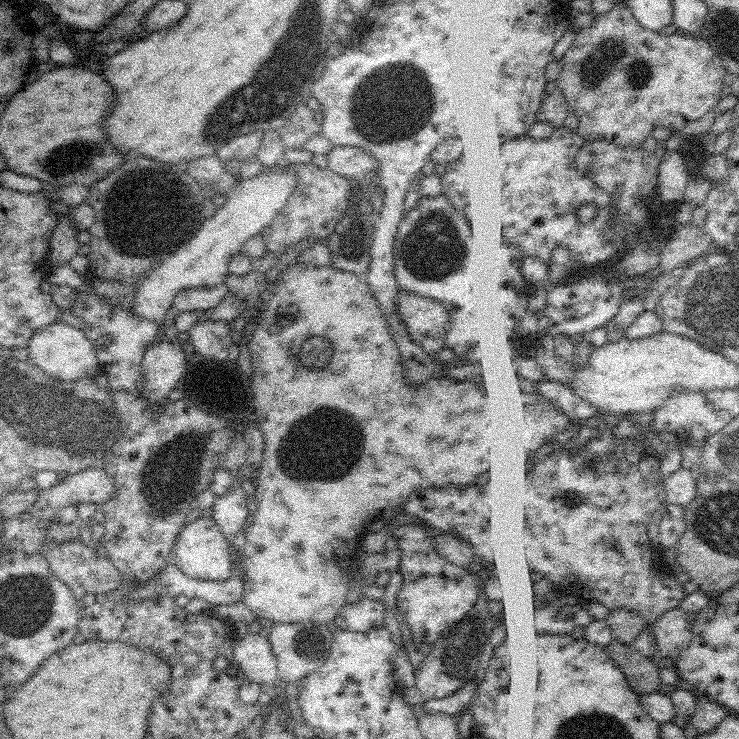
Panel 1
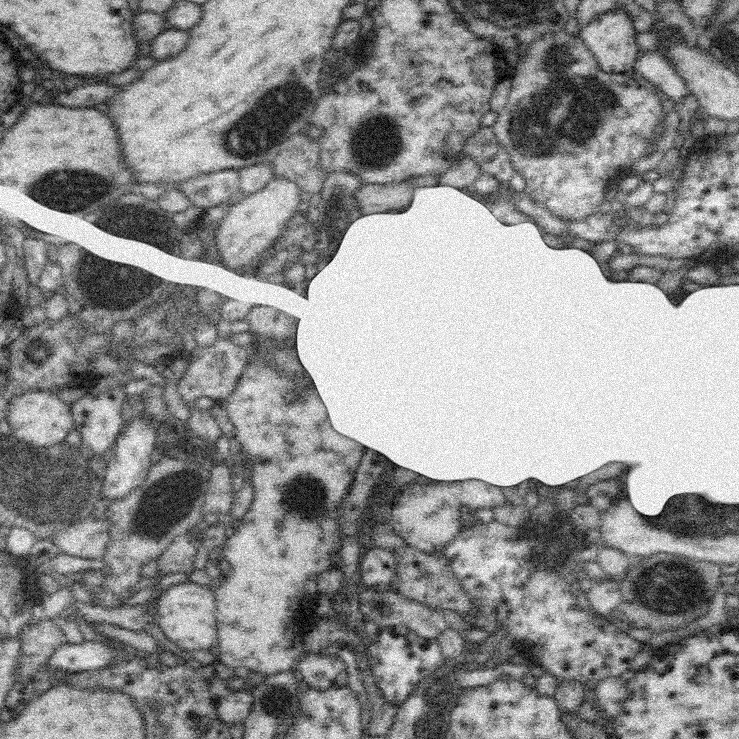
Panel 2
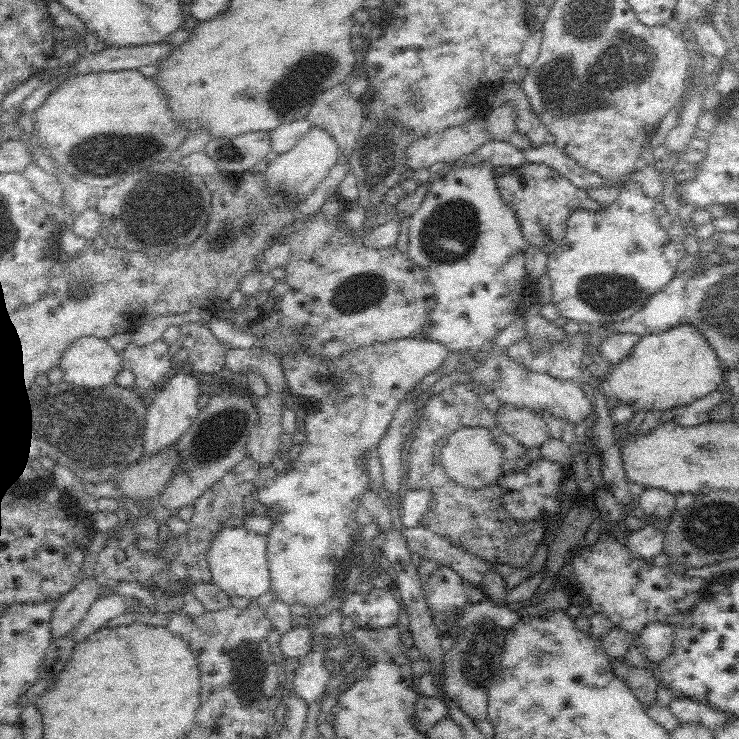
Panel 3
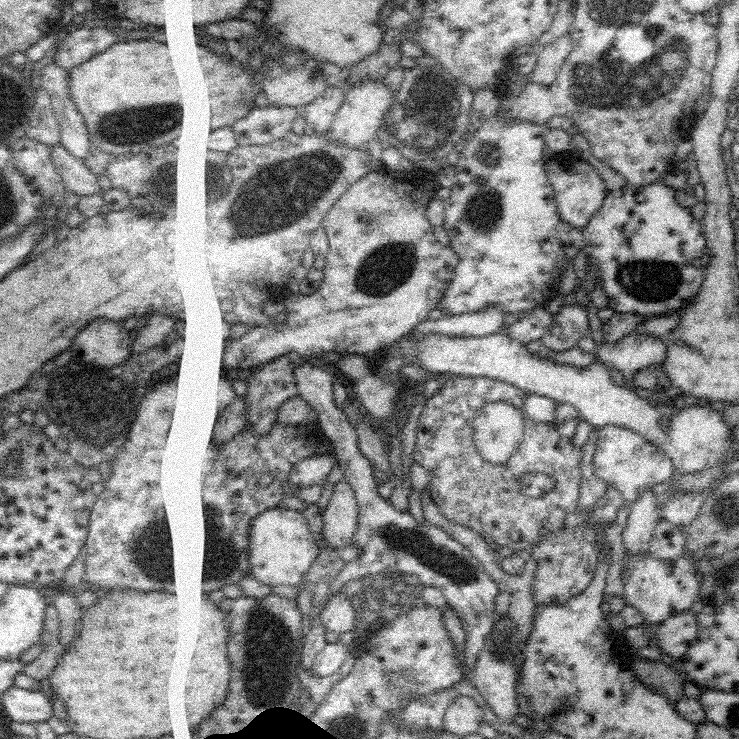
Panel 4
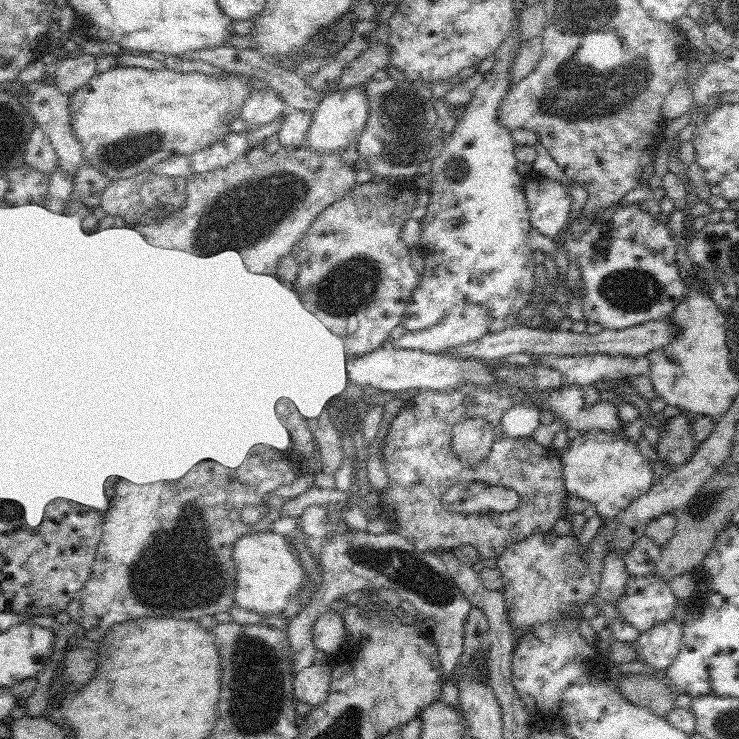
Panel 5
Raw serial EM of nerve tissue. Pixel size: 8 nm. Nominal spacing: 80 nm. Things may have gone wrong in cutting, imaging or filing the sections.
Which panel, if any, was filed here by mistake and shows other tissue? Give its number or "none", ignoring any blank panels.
none

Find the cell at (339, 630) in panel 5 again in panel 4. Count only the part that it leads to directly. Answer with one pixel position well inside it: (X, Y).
(337, 614)

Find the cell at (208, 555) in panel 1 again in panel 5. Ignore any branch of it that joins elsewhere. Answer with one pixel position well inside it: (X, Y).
(268, 577)

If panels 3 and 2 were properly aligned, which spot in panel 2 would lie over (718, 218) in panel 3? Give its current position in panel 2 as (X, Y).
(682, 266)

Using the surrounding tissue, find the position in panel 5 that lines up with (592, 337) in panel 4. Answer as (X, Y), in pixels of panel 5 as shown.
(566, 349)

